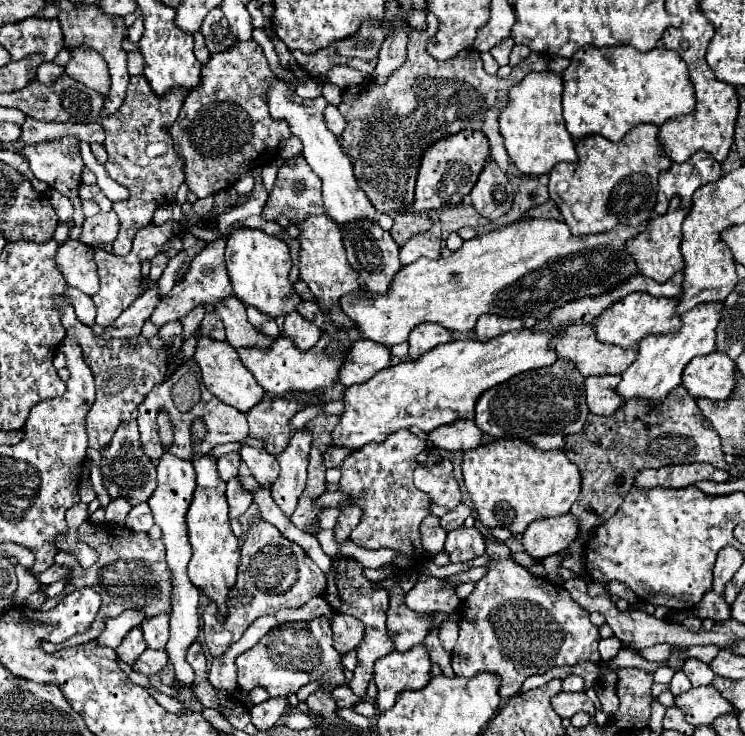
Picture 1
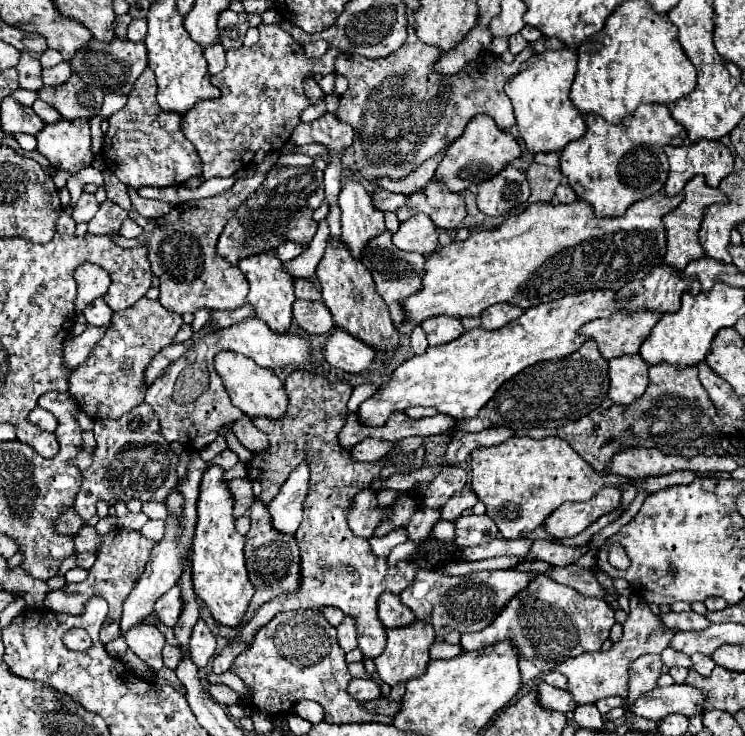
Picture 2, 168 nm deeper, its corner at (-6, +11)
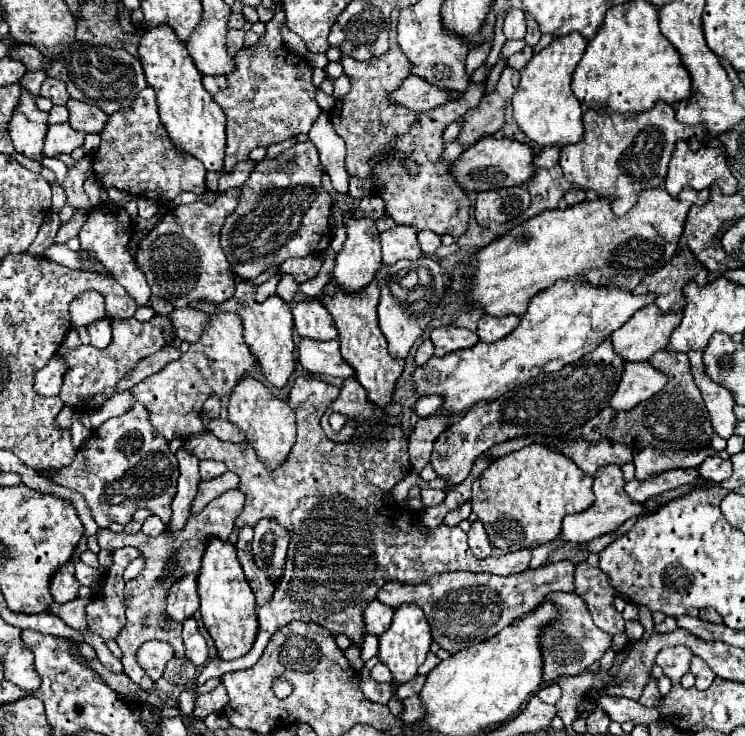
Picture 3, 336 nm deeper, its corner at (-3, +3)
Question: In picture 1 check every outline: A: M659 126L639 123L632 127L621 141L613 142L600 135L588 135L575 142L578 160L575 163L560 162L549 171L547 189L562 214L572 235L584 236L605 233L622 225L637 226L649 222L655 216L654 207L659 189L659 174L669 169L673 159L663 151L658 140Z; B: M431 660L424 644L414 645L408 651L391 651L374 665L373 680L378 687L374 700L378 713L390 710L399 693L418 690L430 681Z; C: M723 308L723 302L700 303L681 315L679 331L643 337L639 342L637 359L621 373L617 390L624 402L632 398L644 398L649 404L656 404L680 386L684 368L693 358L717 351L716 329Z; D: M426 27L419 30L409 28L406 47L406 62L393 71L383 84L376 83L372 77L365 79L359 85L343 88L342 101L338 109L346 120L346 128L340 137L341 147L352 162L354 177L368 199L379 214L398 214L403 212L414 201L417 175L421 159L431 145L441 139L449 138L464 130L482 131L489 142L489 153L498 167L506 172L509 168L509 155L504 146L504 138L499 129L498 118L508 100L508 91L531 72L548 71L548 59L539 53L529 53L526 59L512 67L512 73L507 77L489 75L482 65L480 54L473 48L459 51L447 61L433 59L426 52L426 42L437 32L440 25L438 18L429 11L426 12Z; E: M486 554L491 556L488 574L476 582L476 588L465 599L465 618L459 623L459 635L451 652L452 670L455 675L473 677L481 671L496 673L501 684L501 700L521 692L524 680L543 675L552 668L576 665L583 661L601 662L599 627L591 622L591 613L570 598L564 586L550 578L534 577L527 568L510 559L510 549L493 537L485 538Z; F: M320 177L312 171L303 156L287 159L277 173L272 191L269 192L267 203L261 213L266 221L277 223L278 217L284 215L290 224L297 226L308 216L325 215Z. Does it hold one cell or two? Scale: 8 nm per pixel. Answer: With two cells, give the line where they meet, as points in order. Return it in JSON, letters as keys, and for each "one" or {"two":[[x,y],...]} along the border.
{"A":"one","B":"one","C":"one","D":"one","E":"one","F":"one"}

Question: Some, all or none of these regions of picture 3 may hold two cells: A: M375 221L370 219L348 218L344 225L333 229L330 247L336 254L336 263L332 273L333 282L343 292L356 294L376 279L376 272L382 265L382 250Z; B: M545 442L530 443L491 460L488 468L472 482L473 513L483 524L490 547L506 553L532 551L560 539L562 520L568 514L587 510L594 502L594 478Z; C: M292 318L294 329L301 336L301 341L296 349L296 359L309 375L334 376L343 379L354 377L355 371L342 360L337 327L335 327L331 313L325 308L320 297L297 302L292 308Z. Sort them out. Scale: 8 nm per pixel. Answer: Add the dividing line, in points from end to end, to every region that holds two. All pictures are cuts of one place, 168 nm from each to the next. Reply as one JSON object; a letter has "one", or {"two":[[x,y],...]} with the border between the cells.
{"A":{"two":[[344,224],[346,227],[346,237],[342,248],[336,255]]},"B":"one","C":{"two":[[301,337],[317,340],[337,340]]}}

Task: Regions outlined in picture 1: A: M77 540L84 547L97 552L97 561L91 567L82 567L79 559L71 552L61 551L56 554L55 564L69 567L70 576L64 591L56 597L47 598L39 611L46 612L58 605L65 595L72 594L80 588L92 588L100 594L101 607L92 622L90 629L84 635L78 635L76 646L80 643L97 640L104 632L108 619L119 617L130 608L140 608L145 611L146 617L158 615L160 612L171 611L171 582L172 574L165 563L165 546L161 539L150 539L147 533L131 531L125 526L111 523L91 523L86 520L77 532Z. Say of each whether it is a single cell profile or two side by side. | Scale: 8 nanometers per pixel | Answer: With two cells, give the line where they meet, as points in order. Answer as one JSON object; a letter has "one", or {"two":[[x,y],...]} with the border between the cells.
{"A":"one"}

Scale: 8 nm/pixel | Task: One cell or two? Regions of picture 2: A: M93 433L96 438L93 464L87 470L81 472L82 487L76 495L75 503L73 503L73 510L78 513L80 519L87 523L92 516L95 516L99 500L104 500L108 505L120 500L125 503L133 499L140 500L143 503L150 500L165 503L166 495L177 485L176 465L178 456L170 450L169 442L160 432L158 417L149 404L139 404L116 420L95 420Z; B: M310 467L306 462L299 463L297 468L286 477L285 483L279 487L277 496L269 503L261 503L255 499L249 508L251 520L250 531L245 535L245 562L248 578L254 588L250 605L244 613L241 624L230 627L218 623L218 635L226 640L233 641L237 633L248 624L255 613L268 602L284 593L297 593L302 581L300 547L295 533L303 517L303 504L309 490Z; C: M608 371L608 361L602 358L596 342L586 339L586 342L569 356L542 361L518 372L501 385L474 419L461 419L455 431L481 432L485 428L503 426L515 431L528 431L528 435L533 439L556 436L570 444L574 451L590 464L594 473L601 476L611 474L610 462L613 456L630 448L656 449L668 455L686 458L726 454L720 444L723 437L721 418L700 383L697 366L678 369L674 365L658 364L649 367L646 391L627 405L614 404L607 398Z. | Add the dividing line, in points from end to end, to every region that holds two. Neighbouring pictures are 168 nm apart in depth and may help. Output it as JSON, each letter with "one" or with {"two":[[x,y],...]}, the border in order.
{"A":"one","B":{"two":[[269,503],[270,522],[273,527],[276,530],[294,535]]},"C":{"two":[[606,398],[579,419],[558,427],[537,426],[528,431]]}}

